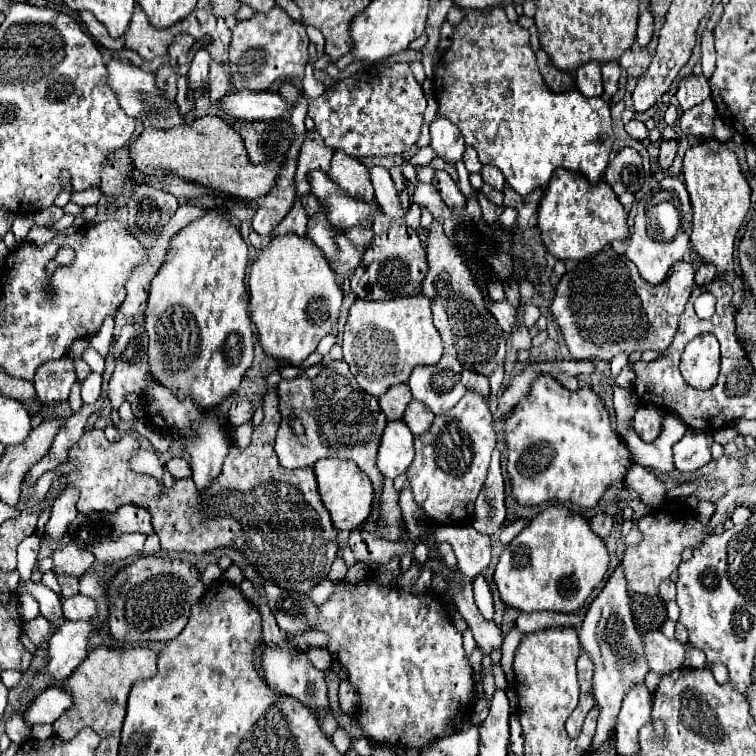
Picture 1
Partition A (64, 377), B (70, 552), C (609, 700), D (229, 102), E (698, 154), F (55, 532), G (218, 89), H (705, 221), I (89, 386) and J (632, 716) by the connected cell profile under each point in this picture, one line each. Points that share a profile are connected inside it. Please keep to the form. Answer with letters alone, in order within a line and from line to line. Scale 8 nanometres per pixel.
A
B
C
D
E H
F
G
I
J

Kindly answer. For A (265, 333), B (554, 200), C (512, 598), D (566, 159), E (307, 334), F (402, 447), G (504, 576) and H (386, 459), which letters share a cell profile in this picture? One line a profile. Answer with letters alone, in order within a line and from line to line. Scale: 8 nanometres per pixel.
A E
B
C G
D
F H

